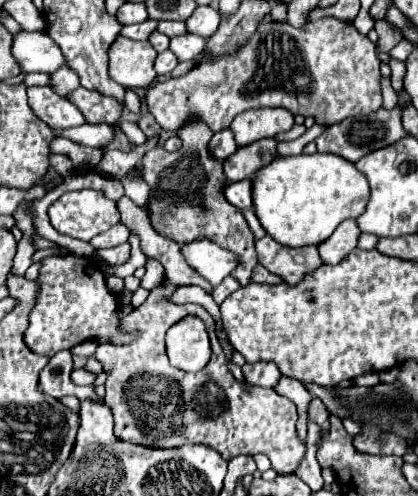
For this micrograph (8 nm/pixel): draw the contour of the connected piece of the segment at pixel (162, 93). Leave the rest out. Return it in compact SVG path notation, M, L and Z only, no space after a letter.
M321 17L301 29L263 21L235 55L205 61L183 77L153 85L147 105L167 131L179 131L189 121L203 121L211 133L219 133L229 127L235 115L257 107L285 107L293 115L313 115L317 123L333 125L381 107L381 73L375 49L375 43L337 17Z

